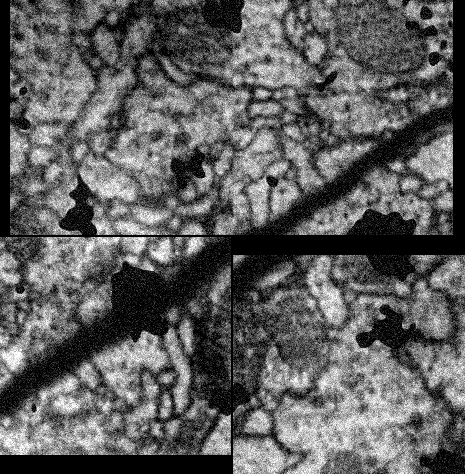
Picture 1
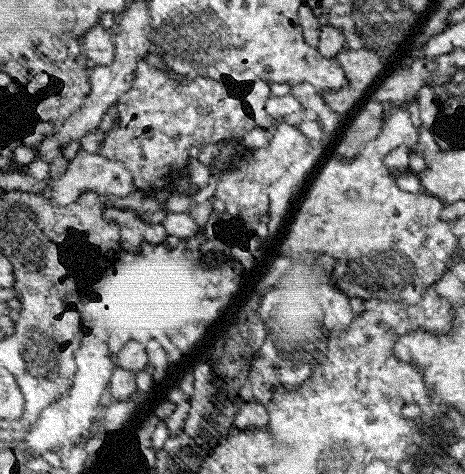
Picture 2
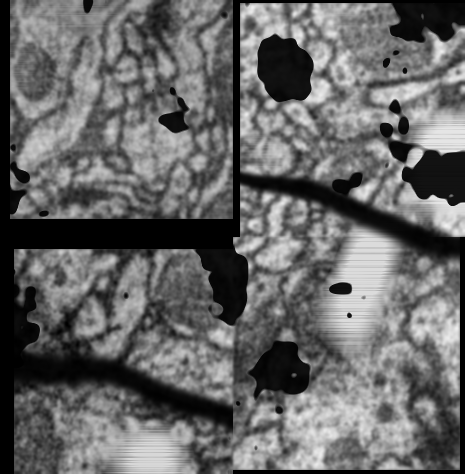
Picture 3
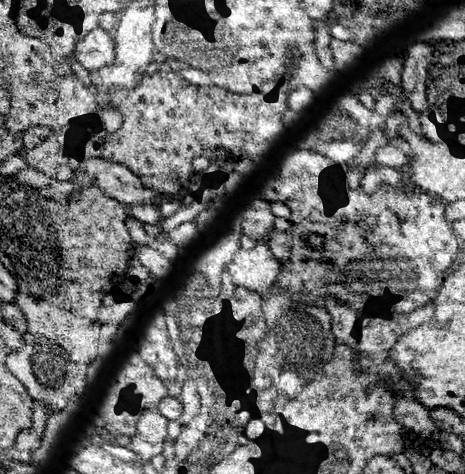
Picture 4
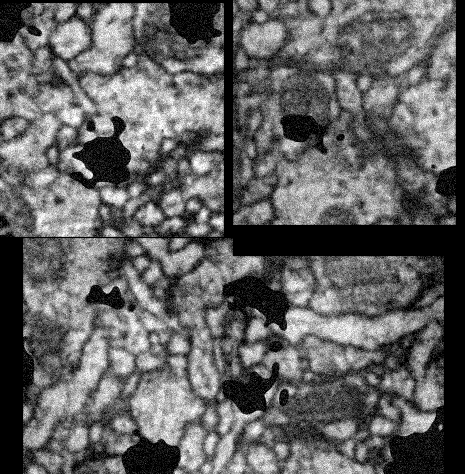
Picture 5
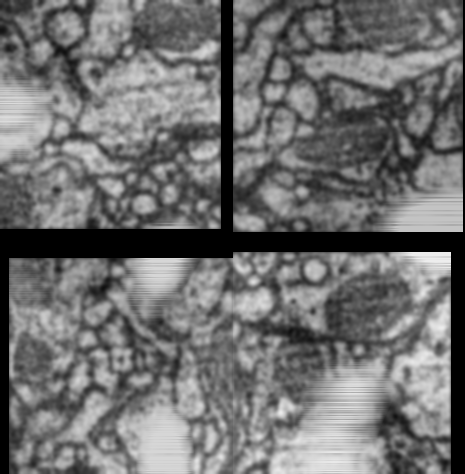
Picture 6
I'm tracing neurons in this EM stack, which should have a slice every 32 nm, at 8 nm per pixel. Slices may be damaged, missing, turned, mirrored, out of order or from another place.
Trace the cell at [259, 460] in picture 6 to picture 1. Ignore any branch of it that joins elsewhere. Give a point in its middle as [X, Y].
[259, 422]

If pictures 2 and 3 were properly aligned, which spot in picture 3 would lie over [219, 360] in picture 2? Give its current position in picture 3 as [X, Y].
[239, 353]

